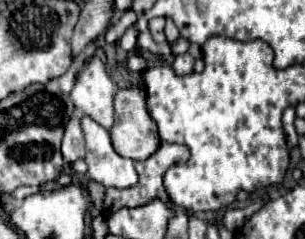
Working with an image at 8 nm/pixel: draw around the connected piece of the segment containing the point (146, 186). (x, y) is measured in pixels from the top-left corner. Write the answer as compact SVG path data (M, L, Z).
M162 142L160 148L150 158L136 162L136 172L140 176L140 182L136 186L126 188L126 190L116 190L116 188L106 190L106 196L104 196L106 216L112 216L120 208L144 206L146 202L150 202L154 198L168 200L166 188L162 184L164 172L170 166L174 166L176 162L186 162L188 156L190 156L190 152L186 146Z

